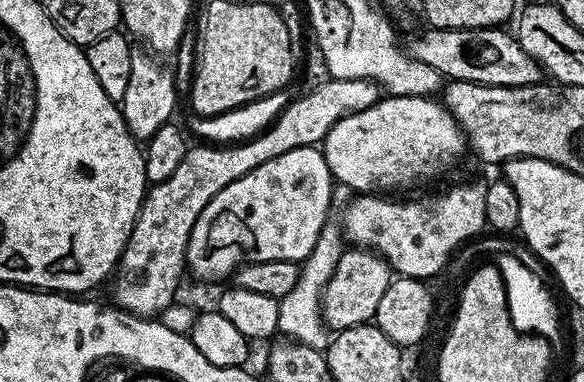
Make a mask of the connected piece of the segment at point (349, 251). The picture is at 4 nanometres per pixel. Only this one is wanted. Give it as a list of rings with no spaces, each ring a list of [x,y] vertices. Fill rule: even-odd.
[[[363,247],[345,248],[332,277],[325,283],[320,297],[323,324],[332,331],[369,324],[375,318],[378,303],[382,295],[386,295],[386,287],[390,287],[393,279],[393,269],[379,253]]]

